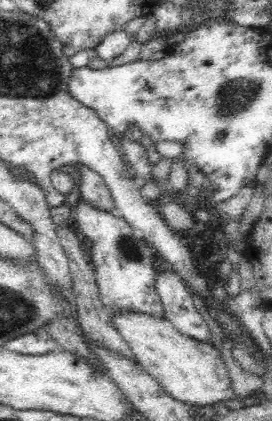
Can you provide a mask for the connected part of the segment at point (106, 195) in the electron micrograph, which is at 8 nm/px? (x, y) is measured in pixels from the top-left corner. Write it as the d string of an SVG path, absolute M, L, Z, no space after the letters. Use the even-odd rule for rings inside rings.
M69 163L77 171L80 176L79 192L83 201L87 202L91 207L98 210L105 210L119 216L113 203L111 192L105 184L104 178L95 170L89 168L83 163Z

